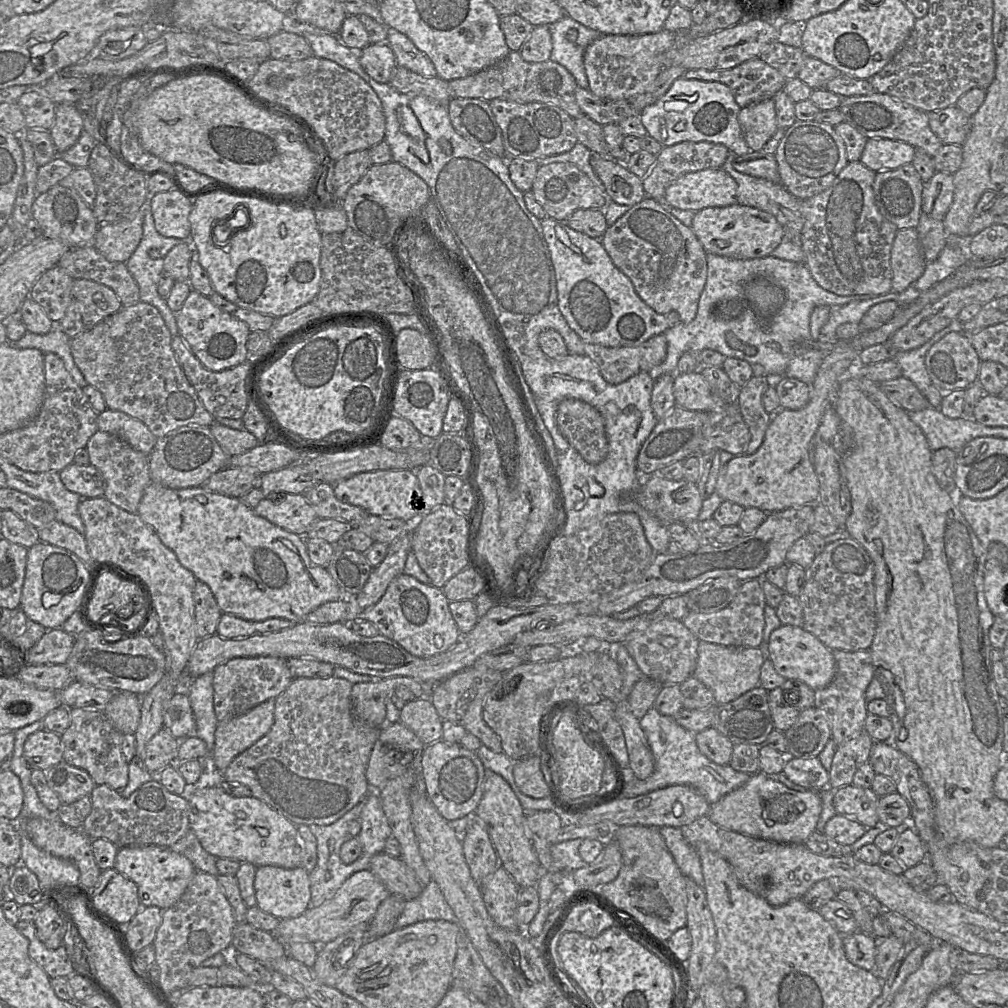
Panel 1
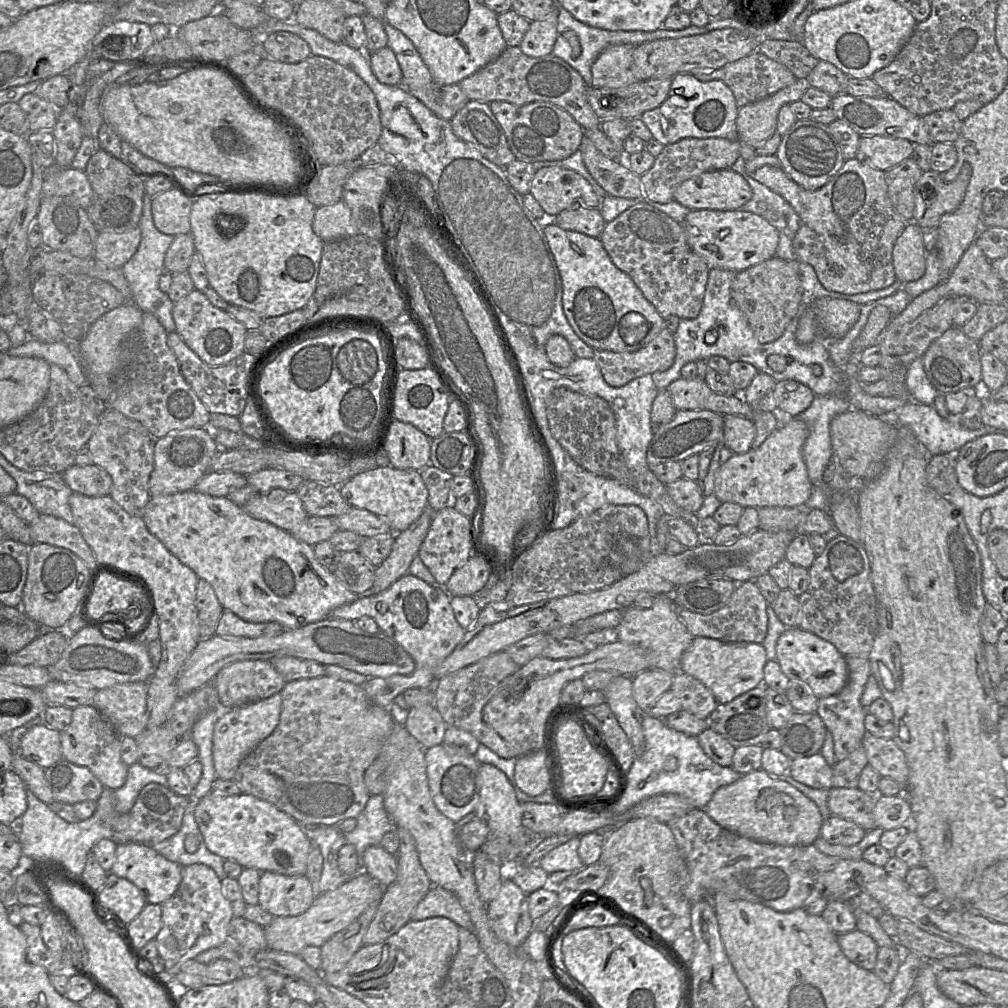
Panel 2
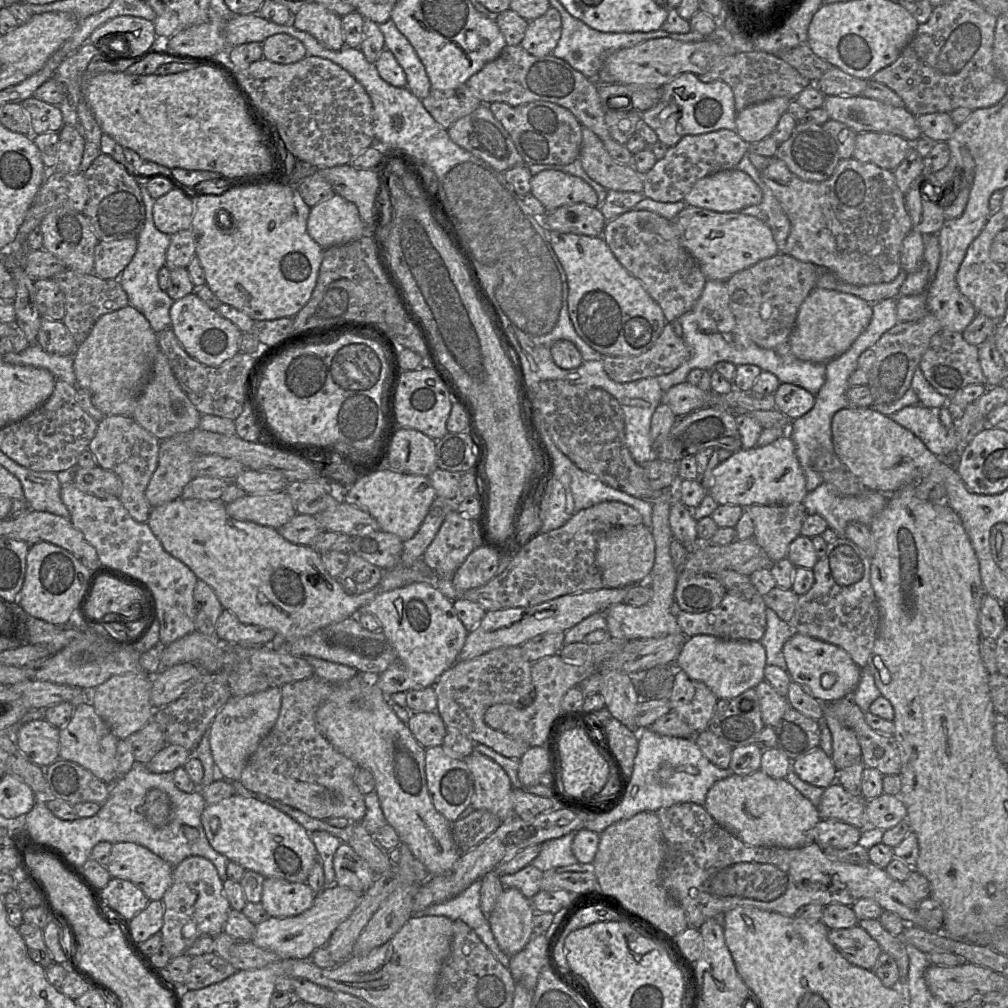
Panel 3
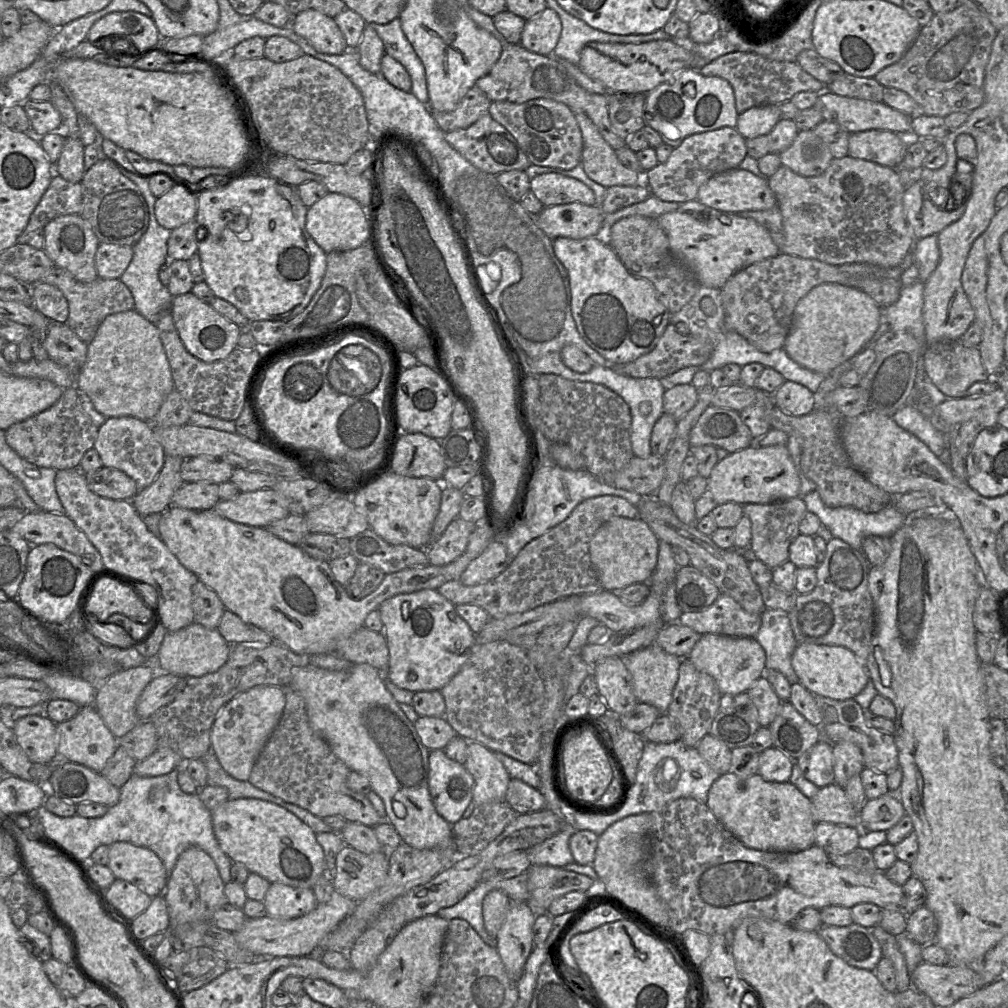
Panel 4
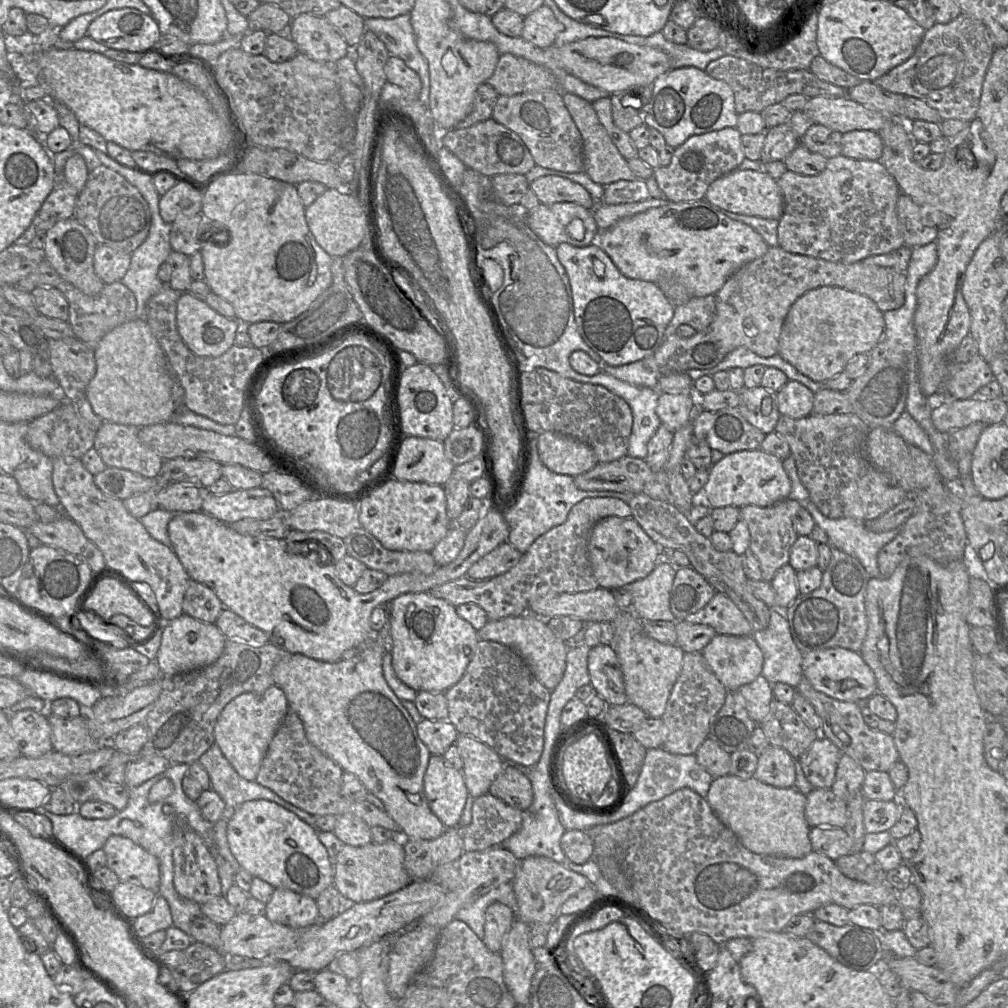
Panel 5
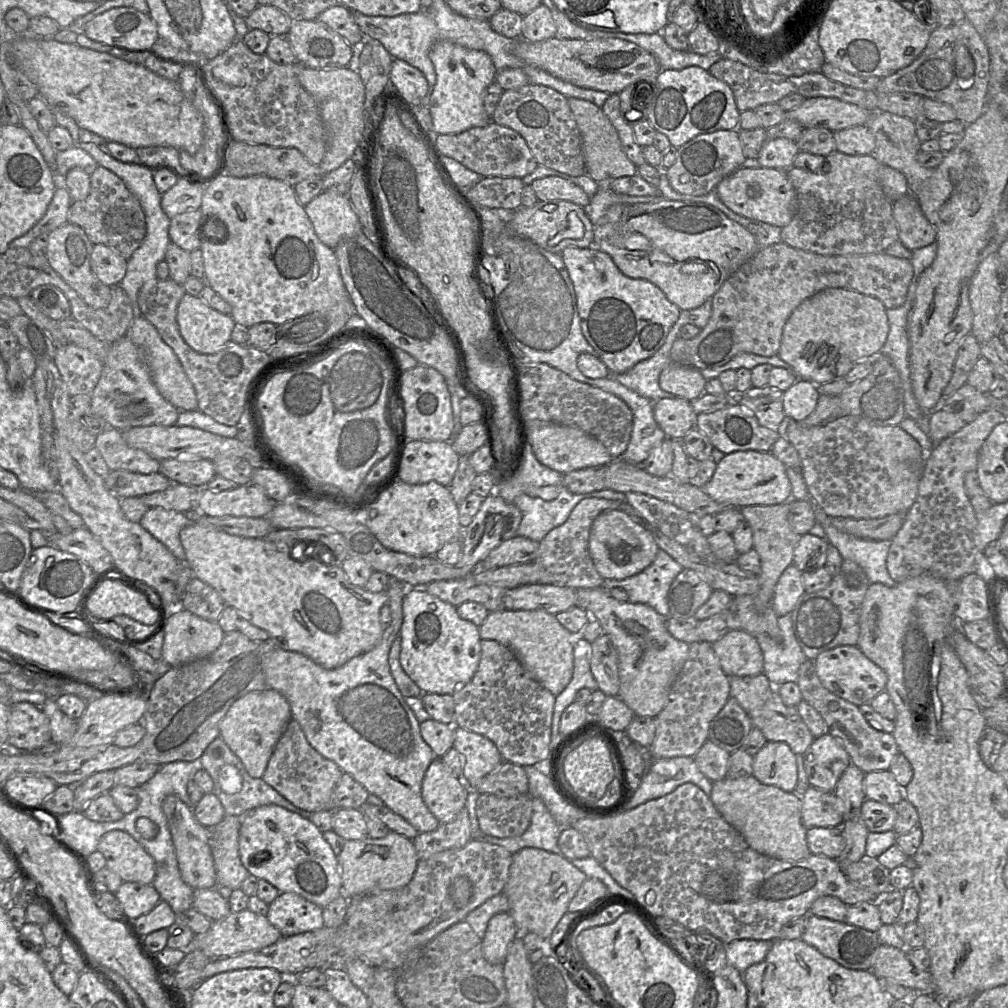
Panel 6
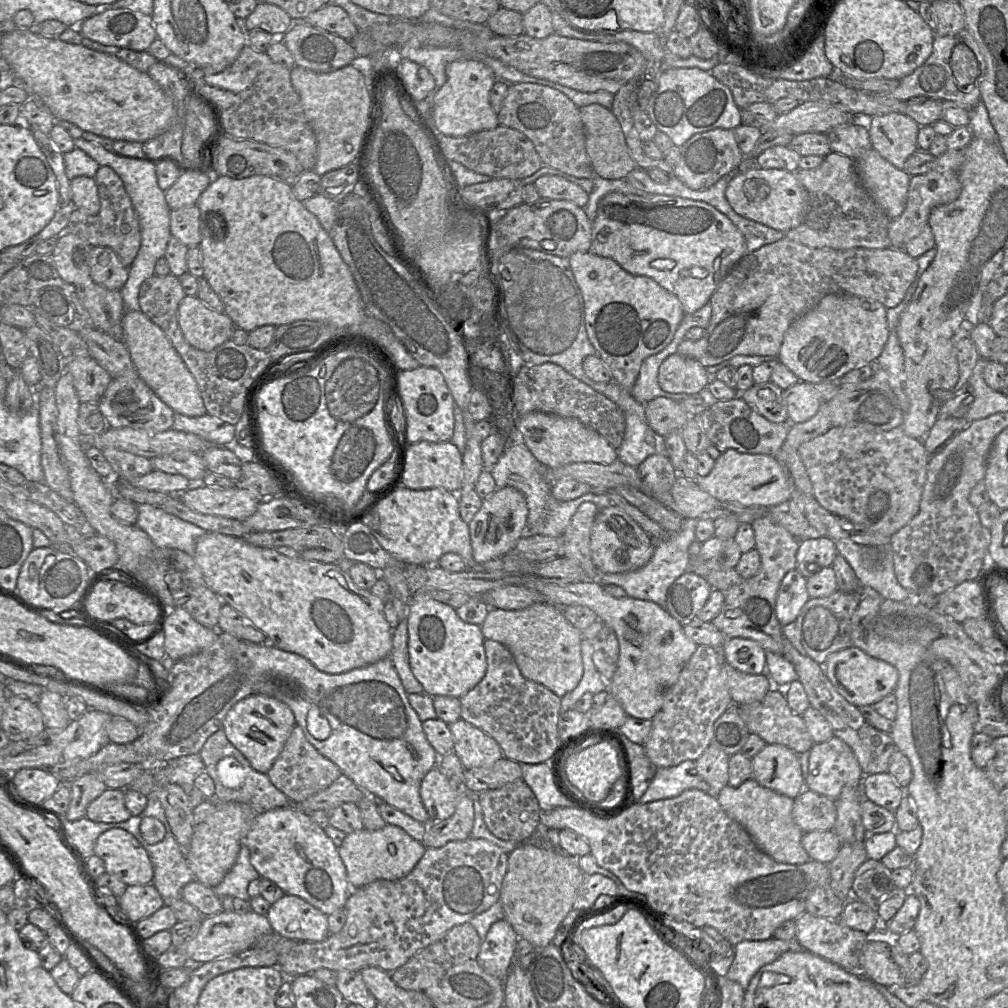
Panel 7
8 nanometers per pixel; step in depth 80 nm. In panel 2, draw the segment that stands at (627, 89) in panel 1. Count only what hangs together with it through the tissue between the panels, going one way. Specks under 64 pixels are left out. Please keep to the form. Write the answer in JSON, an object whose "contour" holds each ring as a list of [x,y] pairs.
{"contour":[[[619,44],[609,46],[604,49],[599,56],[596,58],[594,63],[592,64],[592,83],[593,87],[608,87],[608,88],[619,88],[630,85],[636,81],[643,81],[637,80],[633,71],[632,71],[632,55],[637,45],[630,45],[630,44]]]}

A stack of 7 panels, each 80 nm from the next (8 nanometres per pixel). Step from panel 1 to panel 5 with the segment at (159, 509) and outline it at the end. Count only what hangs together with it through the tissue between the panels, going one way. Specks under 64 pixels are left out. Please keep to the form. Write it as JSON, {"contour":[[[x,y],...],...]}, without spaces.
{"contour":[[[487,498],[487,512],[466,534],[465,544],[457,558],[444,566],[438,566],[431,574],[404,573],[392,575],[384,584],[368,594],[360,594],[353,587],[345,585],[338,577],[331,562],[317,559],[313,554],[292,554],[287,551],[285,538],[251,536],[241,534],[204,511],[176,512],[168,524],[172,549],[184,568],[194,579],[210,587],[223,603],[248,623],[263,630],[269,642],[280,649],[299,653],[315,660],[337,662],[351,651],[356,651],[366,640],[373,640],[379,632],[370,625],[373,610],[386,606],[400,595],[407,593],[431,592],[437,586],[466,576],[468,570],[483,556],[500,544],[508,541],[509,526],[504,518],[508,508],[498,498]]]}

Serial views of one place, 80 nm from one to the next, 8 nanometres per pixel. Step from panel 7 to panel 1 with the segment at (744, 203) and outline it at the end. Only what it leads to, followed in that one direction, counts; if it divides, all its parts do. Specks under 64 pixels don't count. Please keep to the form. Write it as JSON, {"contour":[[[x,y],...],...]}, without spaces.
{"contour":[[[709,168],[682,175],[665,191],[663,202],[678,209],[697,212],[707,207],[738,203],[737,182],[722,168]]]}

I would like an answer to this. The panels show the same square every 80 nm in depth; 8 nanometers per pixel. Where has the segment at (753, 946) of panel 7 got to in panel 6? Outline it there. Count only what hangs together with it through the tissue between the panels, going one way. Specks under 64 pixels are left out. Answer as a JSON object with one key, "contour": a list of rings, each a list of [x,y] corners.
{"contour":[[[739,939],[726,944],[727,964],[743,973],[753,964],[763,961],[773,941]]]}

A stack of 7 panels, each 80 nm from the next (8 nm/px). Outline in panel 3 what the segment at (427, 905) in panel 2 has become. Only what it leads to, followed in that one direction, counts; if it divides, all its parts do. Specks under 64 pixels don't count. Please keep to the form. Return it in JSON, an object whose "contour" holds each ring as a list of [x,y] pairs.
{"contour":[[[481,880],[474,881],[468,888],[457,896],[426,907],[421,913],[413,915],[441,915],[452,921],[462,920],[475,931],[484,945],[503,964],[507,965],[507,959],[499,948],[491,930],[488,917],[482,912],[480,904]]]}

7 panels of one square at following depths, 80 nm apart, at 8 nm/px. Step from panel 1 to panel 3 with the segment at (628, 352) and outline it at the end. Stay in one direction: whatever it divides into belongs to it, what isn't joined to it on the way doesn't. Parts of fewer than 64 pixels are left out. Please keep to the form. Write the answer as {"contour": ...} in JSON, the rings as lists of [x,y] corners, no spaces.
{"contour":[[[667,322],[655,344],[637,356],[603,356],[605,372],[615,382],[627,383],[669,374],[691,357],[691,349]]]}

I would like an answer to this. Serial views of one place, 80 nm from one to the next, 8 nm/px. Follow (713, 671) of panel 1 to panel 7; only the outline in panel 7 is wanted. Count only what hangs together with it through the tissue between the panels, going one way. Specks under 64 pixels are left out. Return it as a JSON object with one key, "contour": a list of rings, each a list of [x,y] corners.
{"contour":[[[727,638],[719,650],[728,664],[743,673],[766,673],[766,651],[754,640]]]}

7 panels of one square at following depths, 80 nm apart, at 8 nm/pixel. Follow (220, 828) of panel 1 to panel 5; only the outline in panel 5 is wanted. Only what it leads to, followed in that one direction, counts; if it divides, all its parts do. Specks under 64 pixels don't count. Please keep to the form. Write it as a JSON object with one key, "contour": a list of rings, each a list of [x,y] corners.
{"contour":[[[268,800],[247,801],[228,813],[227,840],[240,868],[274,888],[289,889],[313,899],[316,899],[329,885],[333,885],[334,878],[334,867],[326,848],[318,839],[318,832],[294,813]]]}

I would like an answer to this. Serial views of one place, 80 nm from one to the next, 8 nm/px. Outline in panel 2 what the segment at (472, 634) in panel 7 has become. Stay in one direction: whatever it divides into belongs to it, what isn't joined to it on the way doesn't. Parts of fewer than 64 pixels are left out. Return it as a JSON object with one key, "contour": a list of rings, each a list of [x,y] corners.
{"contour":[[[407,574],[379,594],[365,594],[335,608],[330,618],[355,621],[363,616],[373,618],[384,634],[395,640],[415,661],[415,670],[408,675],[368,678],[362,685],[370,701],[388,709],[394,698],[411,688],[433,688],[435,669],[462,641],[465,629],[457,622],[450,604],[451,596],[443,586],[431,586]]]}

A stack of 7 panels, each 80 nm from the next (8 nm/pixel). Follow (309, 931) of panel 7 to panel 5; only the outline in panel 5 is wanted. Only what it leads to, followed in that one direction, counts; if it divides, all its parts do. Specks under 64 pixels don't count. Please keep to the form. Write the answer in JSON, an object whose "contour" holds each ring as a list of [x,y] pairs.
{"contour":[[[275,888],[266,903],[265,916],[292,928],[308,927],[319,921],[319,911],[315,899],[285,888]]]}

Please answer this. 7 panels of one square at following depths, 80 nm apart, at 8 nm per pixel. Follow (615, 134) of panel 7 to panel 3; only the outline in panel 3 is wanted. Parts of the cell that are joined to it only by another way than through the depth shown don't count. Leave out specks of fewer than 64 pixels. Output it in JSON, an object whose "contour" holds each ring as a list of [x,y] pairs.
{"contour":[[[586,127],[582,129],[579,159],[589,177],[607,190],[643,192],[643,175],[632,165],[614,160],[604,142]]]}

